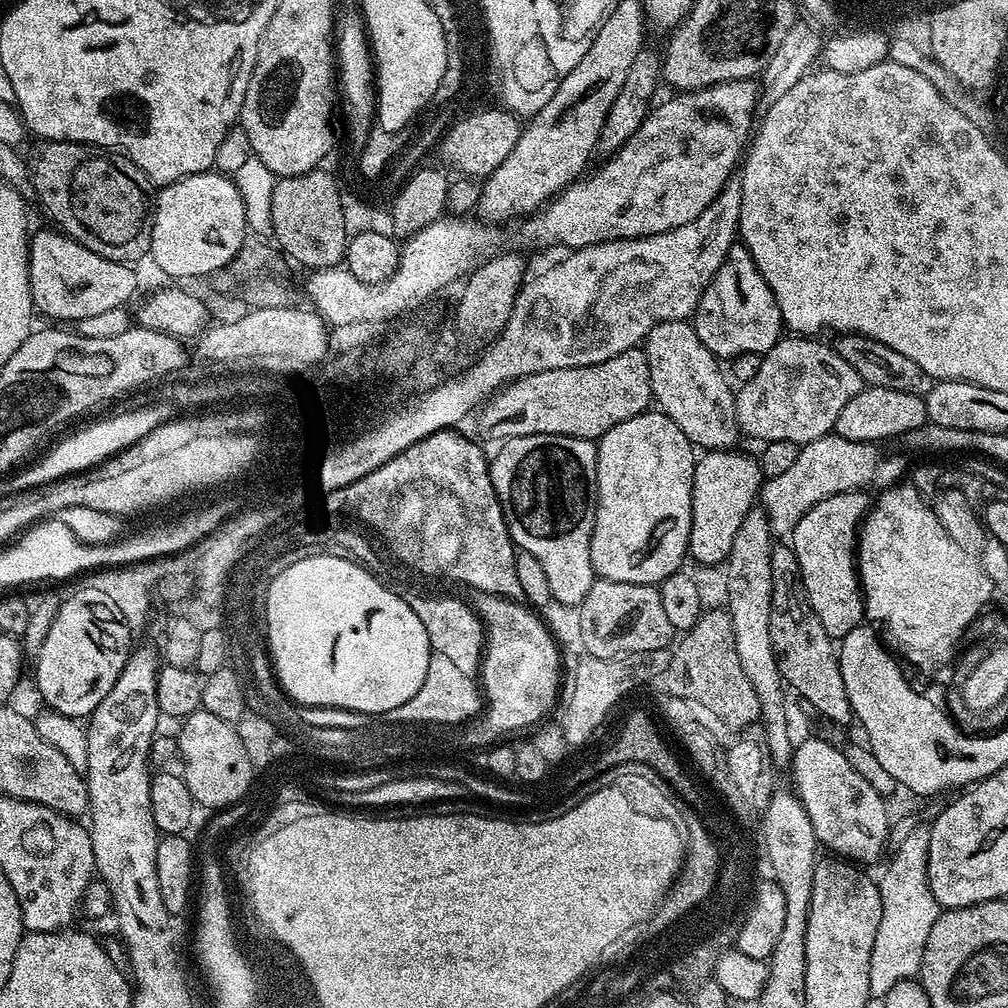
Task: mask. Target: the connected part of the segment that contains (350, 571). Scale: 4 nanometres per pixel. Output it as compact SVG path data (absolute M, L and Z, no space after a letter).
M307 554L295 564L287 565L283 570L277 571L268 586L263 619L266 621L267 647L270 649L270 660L278 677L278 684L297 705L345 708L367 714L374 714L374 712L387 714L390 710L402 706L402 702L414 698L414 694L418 694L418 686L422 686L422 678L426 678L426 666L430 666L433 650L430 646L430 638L426 638L426 630L422 627L422 622L418 622L418 614L414 614L414 610L410 610L410 606L402 598L396 597L390 589L384 588L367 568L351 560L344 560L342 557Z

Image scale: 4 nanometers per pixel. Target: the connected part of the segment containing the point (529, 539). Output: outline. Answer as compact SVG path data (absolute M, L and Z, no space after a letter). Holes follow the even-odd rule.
M530 434L503 441L499 448L496 457L492 456L490 460L492 482L515 547L534 554L534 558L542 562L542 570L546 573L546 582L550 582L550 594L555 603L579 606L594 579L590 538L596 521L596 444L569 436ZM542 478L548 480L548 484L538 490L538 480Z

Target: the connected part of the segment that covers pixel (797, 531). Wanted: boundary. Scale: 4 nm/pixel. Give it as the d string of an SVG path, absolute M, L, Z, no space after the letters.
M864 490L834 494L814 506L794 526L790 546L798 558L800 577L808 605L818 614L822 630L833 638L843 638L865 623L864 593L858 575L858 533L870 507L869 493Z

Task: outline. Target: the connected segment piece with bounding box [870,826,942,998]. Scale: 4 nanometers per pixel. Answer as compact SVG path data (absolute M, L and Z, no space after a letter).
M917 827L910 838L899 841L895 848L896 853L893 854L884 877L879 877L878 880L882 898L882 922L878 922L878 934L874 938L874 950L870 958L870 990L876 998L883 998L903 980L919 977L922 950L926 950L930 926L934 926L942 911L928 881L928 828Z

